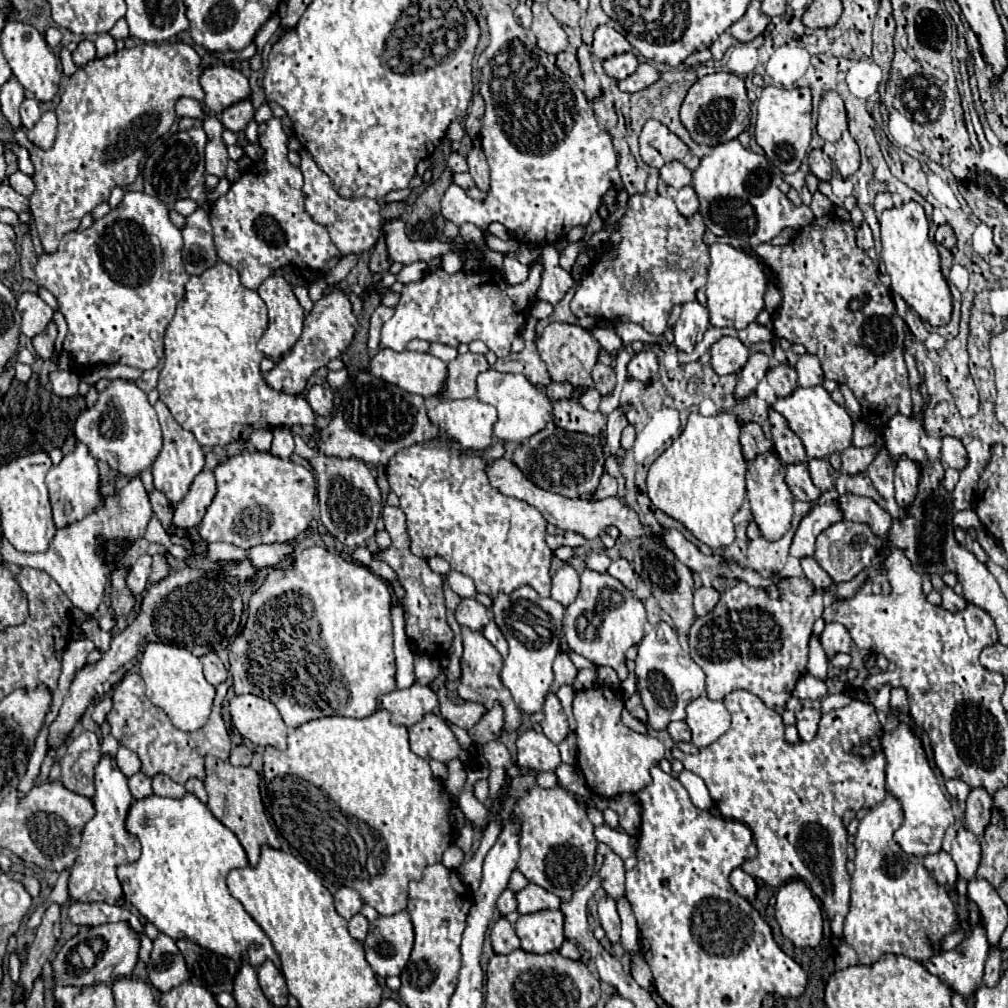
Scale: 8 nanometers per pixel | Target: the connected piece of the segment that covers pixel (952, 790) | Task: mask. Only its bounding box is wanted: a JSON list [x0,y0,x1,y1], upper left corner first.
[946,779,970,803]

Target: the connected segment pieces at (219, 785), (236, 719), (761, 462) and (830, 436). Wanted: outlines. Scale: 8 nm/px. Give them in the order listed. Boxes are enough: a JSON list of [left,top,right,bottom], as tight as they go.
[[204,757,280,865],[230,695,288,749],[746,455,794,541],[772,387,852,459]]

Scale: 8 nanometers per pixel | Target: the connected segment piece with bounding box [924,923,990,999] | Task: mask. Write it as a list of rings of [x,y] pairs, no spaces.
[[[974,925],[970,935],[952,951],[942,951],[930,957],[924,967],[946,983],[954,993],[968,999],[984,979],[984,963],[988,959],[990,943],[984,925]]]

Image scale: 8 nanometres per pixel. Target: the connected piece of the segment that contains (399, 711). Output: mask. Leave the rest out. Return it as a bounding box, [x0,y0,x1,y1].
[378,683,438,727]

